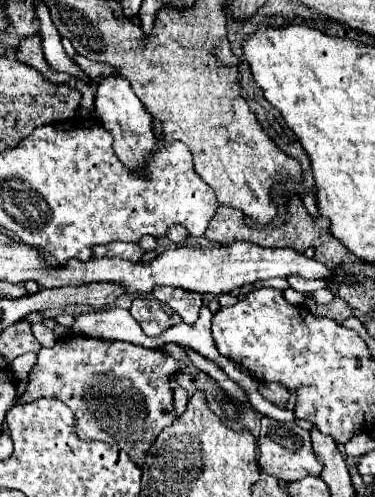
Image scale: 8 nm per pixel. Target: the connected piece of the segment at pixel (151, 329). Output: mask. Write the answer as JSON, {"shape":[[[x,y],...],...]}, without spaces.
{"shape":[[[136,298],[136,300],[132,300],[130,314],[142,326],[144,334],[148,334],[152,338],[160,336],[164,330],[182,322],[178,314],[166,314],[164,308],[160,306],[160,302],[154,300],[154,298]]]}

